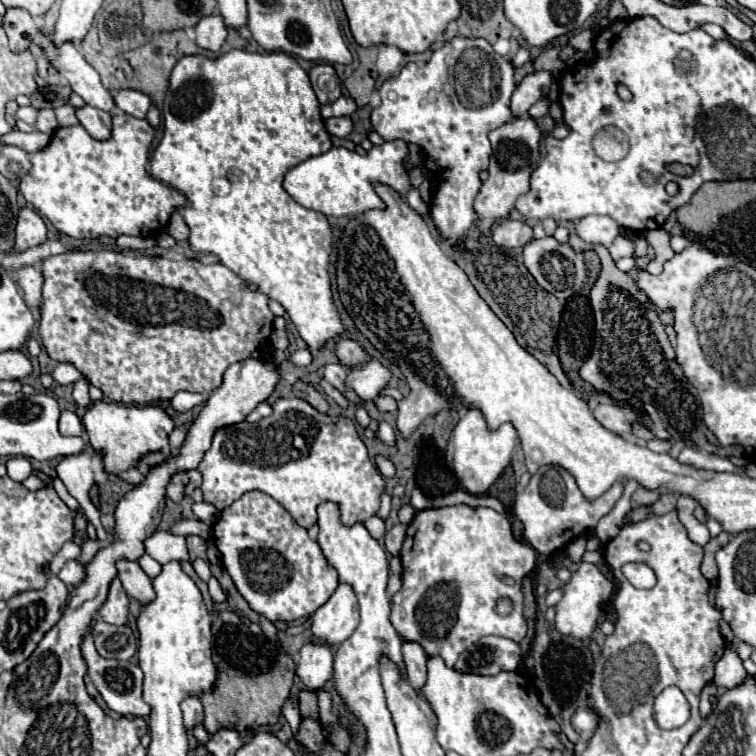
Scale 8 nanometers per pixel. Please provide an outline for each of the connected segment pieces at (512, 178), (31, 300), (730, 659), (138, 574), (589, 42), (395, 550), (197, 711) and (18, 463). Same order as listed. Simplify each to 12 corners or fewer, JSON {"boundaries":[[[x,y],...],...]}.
{"boundaries":[[[513,116],[489,132],[489,178],[475,210],[481,230],[529,192],[541,128]],[[25,266],[15,272],[29,306],[41,306],[41,272]],[[735,644],[715,664],[715,686],[731,688],[747,676]],[[133,560],[117,562],[117,576],[129,598],[153,600],[151,578]],[[591,30],[575,34],[571,48],[587,54],[593,48]],[[389,530],[385,534],[385,548],[399,554],[405,532]],[[197,696],[181,702],[185,726],[203,722],[203,706]],[[23,456],[7,460],[11,480],[23,482],[31,472],[29,460]]]}

